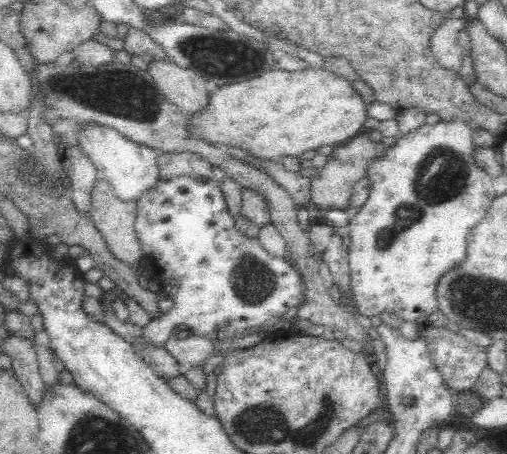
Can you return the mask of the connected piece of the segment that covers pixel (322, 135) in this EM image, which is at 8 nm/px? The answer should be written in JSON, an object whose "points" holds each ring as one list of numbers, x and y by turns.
{"points":[[307,66,293,71,274,68,249,80,218,86,210,94,209,106,199,116,189,117,189,122,194,134,209,142,240,148,257,158,275,161,279,156,298,156,321,146,337,146,362,134,368,108,369,105,353,90,351,82,324,67]]}

